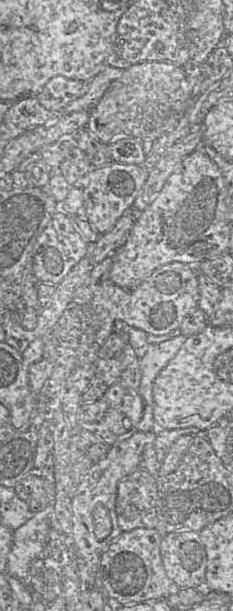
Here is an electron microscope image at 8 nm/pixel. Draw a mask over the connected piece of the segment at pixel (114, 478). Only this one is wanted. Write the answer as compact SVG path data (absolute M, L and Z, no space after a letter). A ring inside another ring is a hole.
M137 431L130 437L111 445L107 455L95 462L84 476L72 497L72 542L89 572L96 577L96 587L99 589L102 589L99 573L101 556L123 532L118 524L115 509L118 485L127 475L140 467L142 451L146 446L153 445L155 438L156 434L152 431ZM97 505L103 505L108 509L112 521L110 535L102 540L96 537L94 531L93 512Z

